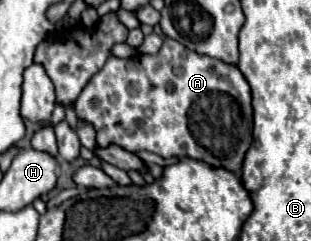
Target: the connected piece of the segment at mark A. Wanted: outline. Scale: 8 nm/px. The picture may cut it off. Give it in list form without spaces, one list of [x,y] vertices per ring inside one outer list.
[[[165,38],[163,48],[155,56],[135,54],[125,60],[111,56],[75,100],[75,114],[81,122],[89,122],[95,128],[97,146],[117,144],[129,152],[145,150],[163,158],[193,158],[233,174],[241,172],[243,158],[253,142],[251,88],[239,68],[201,56],[171,38]]]

